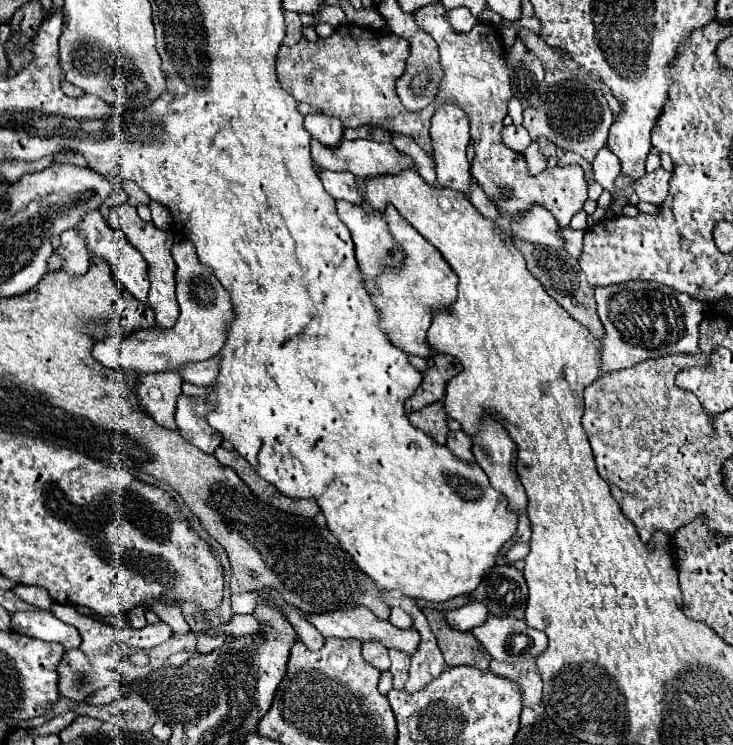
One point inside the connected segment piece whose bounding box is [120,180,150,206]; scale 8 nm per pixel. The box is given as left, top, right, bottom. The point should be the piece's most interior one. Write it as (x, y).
(137, 196)

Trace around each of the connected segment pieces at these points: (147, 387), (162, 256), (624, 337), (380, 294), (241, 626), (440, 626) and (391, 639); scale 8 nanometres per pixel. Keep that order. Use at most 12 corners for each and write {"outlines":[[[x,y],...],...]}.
{"outlines":[[[178,372],[138,374],[132,396],[156,424],[174,422]],[[128,202],[108,224],[148,262],[148,304],[160,328],[178,316],[172,232],[144,222]],[[652,282],[596,286],[602,374],[700,354],[704,306]],[[396,208],[384,218],[406,260],[368,292],[384,332],[406,354],[432,358],[436,298],[458,276]],[[234,616],[228,628],[206,634],[246,636],[258,634],[262,622],[248,616]],[[424,610],[450,668],[490,670],[488,652],[444,612]],[[364,606],[304,614],[322,634],[382,642],[410,654],[414,628],[400,630]]]}

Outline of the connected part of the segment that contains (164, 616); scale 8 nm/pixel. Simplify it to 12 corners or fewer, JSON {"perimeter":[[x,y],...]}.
{"perimeter":[[156,604],[152,610],[176,634],[188,634],[180,606]]}

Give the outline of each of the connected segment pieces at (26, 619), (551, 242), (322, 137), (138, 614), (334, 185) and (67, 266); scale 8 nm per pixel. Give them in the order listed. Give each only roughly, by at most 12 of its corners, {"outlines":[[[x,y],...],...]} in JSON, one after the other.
{"outlines":[[[14,612],[12,630],[66,650],[78,630],[50,612]],[[532,206],[512,222],[514,238],[564,250],[562,228]],[[322,112],[306,114],[304,126],[326,146],[342,140],[342,122]],[[144,608],[128,612],[132,628],[144,628]],[[322,170],[324,188],[338,200],[362,204],[352,172]],[[76,228],[60,234],[62,268],[84,274],[90,256]]]}

